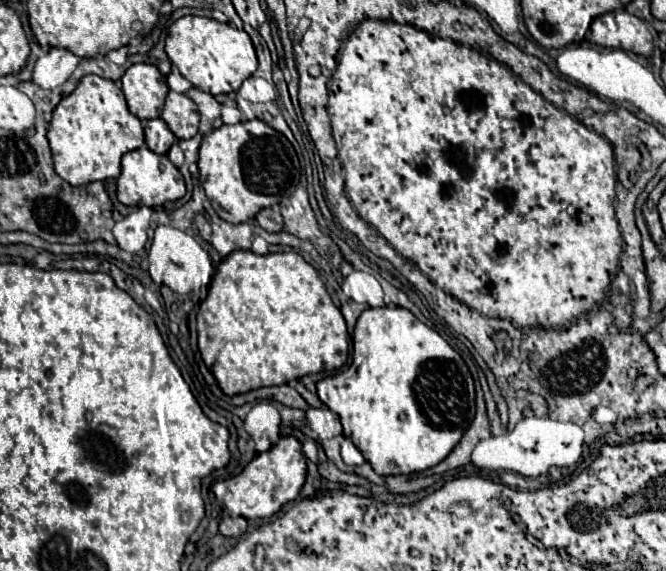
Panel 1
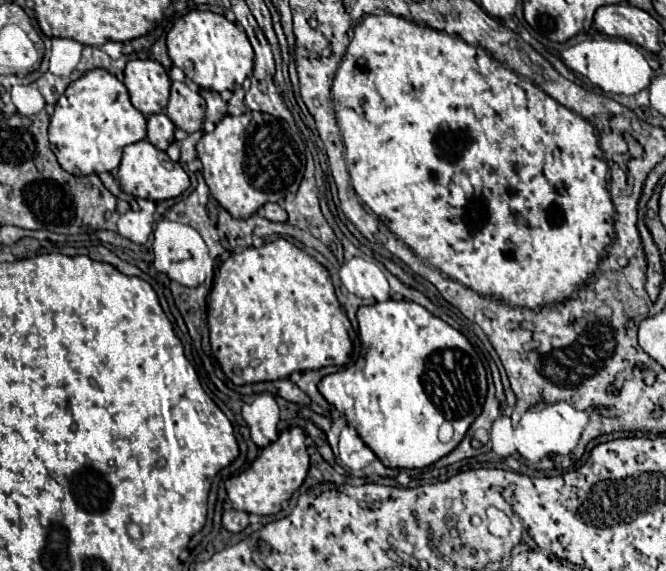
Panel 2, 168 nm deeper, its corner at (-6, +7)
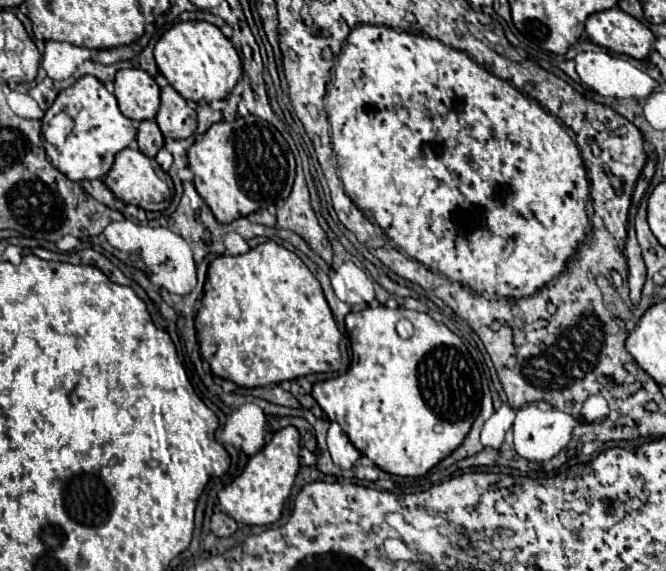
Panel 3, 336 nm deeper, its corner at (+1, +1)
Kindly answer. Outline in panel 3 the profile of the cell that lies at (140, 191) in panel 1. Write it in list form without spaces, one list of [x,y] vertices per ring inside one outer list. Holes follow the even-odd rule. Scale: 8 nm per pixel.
[[[123,149],[115,155],[115,163],[111,167],[111,171],[105,175],[105,185],[113,191],[113,195],[117,199],[121,199],[123,203],[141,207],[145,211],[165,211],[171,203],[171,195],[173,195],[173,183],[169,179],[167,173],[163,173],[157,165],[155,159],[145,157],[139,149]]]

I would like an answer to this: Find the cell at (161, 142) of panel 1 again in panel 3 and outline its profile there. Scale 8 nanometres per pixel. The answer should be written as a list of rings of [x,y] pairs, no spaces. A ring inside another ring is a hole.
[[[141,121],[137,129],[137,143],[139,151],[147,157],[155,157],[157,151],[163,147],[163,135],[155,121]]]

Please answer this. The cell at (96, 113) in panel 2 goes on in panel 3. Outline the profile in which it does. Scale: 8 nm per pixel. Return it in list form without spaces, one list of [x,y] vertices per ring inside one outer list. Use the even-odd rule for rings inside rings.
[[[85,75],[71,87],[63,89],[55,103],[45,111],[41,123],[43,139],[53,145],[45,149],[47,157],[51,159],[53,167],[71,181],[105,177],[113,165],[115,153],[129,147],[137,135],[133,121],[119,111],[115,95],[109,93],[93,75]]]

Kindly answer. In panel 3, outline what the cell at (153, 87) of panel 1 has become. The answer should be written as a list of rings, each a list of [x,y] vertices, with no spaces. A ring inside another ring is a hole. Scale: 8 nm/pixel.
[[[121,69],[115,75],[115,97],[125,117],[133,121],[155,119],[159,111],[159,85],[143,69]]]

